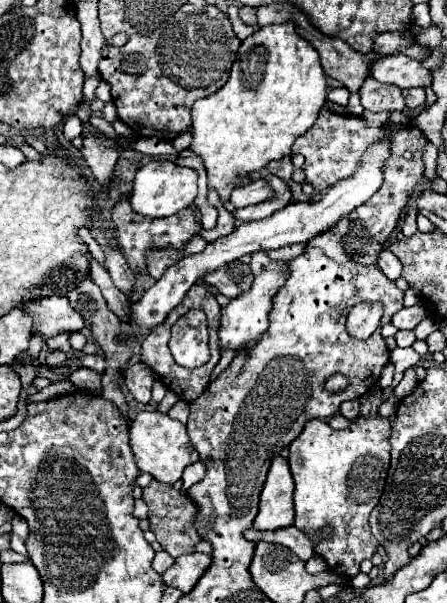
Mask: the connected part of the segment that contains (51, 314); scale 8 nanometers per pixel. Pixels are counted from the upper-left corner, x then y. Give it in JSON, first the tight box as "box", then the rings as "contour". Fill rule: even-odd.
{"box":[23,296,85,340],"contour":[[[49,296],[41,302],[25,304],[23,310],[33,316],[31,336],[41,336],[43,340],[59,332],[77,332],[85,326],[81,314],[77,314],[69,306],[67,296],[59,296],[59,298]]]}

